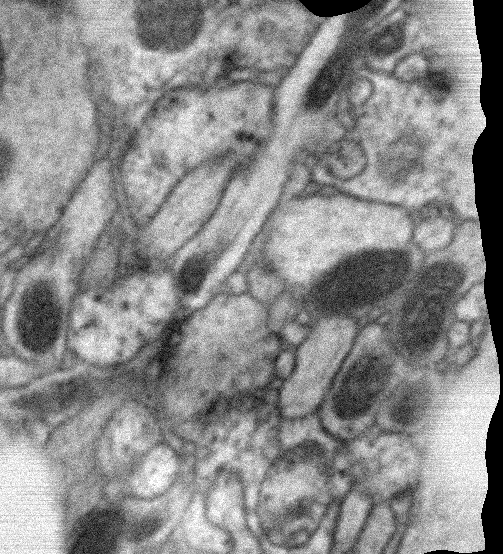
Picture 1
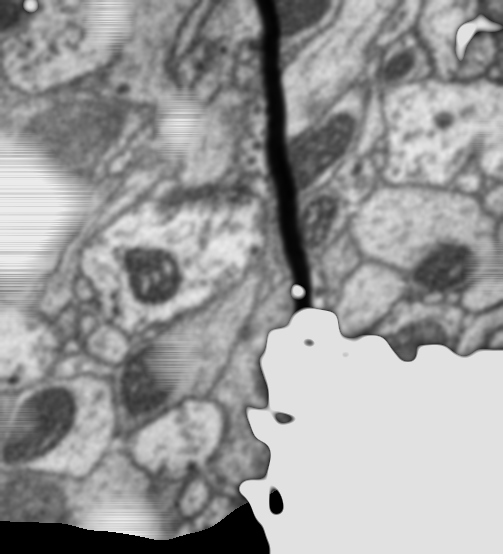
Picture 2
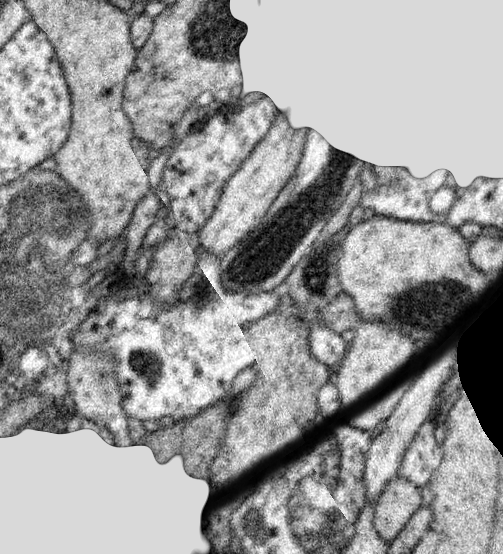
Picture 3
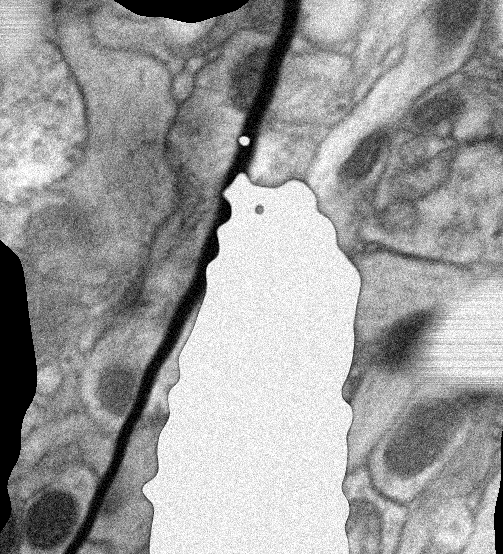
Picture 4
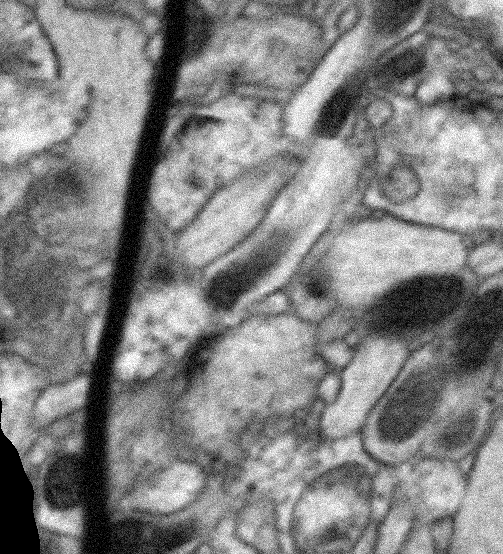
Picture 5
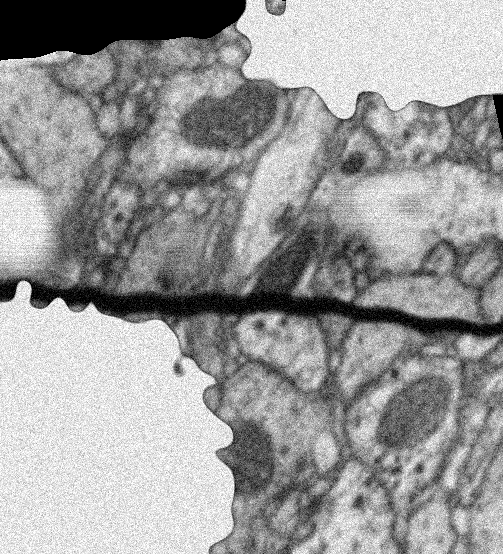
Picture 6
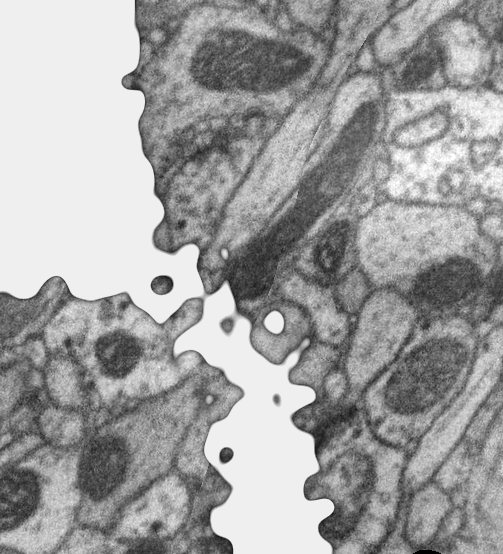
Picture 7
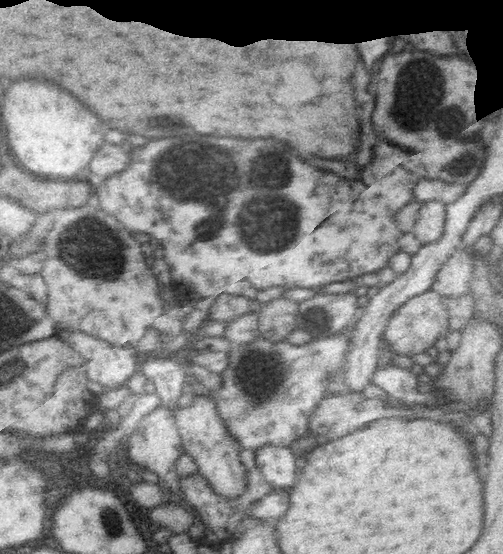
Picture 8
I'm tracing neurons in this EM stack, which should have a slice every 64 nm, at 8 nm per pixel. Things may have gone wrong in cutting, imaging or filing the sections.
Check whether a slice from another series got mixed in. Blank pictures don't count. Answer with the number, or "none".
8

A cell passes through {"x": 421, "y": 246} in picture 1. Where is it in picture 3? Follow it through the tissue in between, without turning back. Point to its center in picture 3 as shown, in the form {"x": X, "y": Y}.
{"x": 487, "y": 254}

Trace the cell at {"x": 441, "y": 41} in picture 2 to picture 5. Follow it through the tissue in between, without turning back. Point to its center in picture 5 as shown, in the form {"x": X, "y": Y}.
{"x": 437, "y": 88}

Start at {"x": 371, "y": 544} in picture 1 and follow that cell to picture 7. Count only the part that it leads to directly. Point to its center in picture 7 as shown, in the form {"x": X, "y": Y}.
{"x": 428, "y": 508}

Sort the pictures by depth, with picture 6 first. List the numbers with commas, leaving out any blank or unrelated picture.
6, 2, 7, 3, 4, 5, 1

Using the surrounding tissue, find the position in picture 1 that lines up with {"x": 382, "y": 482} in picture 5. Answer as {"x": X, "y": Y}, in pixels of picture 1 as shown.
{"x": 342, "y": 459}

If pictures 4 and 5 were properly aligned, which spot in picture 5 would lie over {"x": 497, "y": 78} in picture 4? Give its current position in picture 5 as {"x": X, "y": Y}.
{"x": 458, "y": 38}

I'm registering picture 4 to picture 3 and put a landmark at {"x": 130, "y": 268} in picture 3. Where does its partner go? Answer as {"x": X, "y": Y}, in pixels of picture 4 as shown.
{"x": 151, "y": 288}

